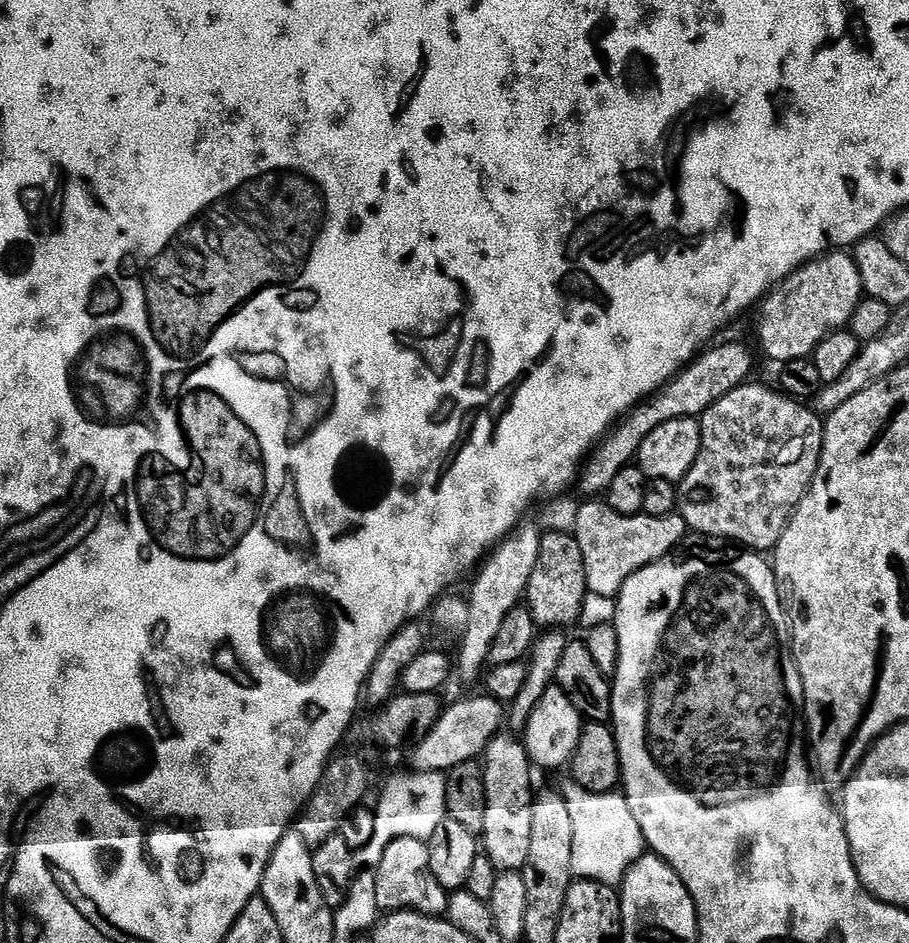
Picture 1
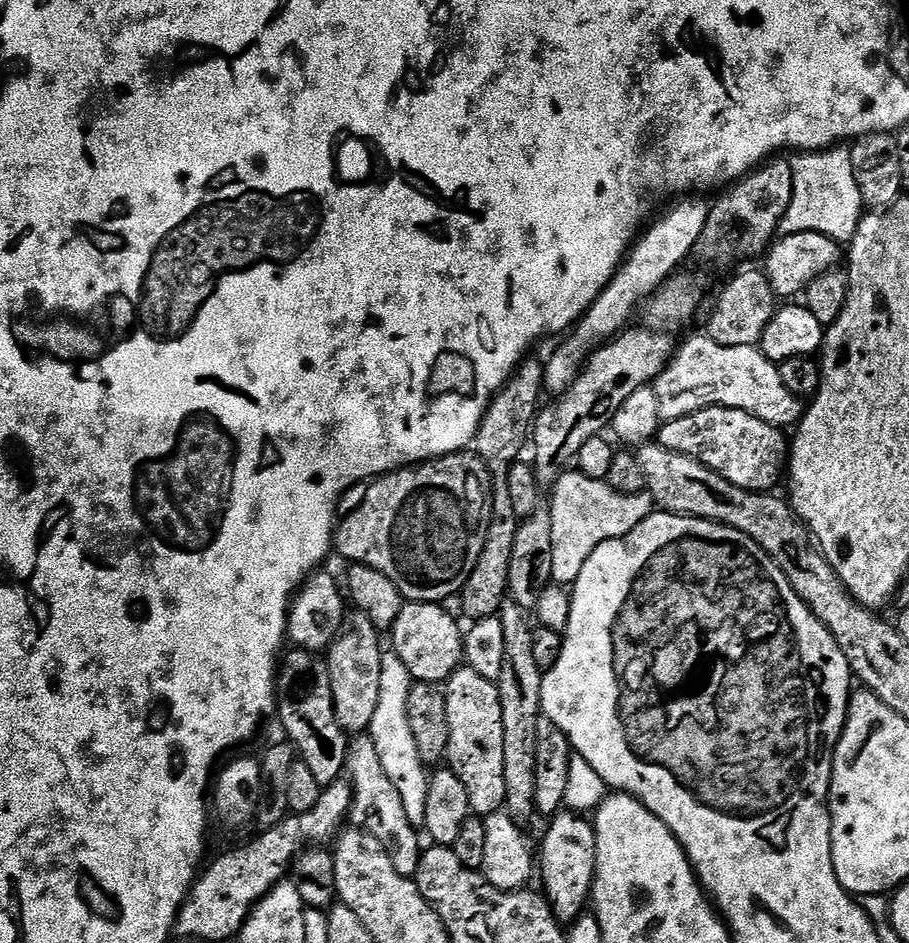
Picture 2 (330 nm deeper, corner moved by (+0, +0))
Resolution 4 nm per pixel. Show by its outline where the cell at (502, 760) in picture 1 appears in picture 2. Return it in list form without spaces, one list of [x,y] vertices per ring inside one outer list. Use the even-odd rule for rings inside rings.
[[[461,666],[443,685],[446,718],[448,719],[447,767],[460,779],[468,795],[468,806],[480,818],[505,807],[504,731],[502,706],[497,685],[478,674],[470,666]]]

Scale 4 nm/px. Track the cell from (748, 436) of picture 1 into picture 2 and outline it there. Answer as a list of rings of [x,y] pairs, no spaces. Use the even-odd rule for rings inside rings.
[[[703,408],[701,412],[695,412],[689,416],[683,416],[677,420],[669,420],[661,423],[658,433],[658,443],[671,452],[680,452],[683,456],[693,456],[699,464],[704,464],[710,470],[714,470],[726,482],[738,486],[742,490],[751,492],[771,493],[772,488],[780,480],[780,475],[785,475],[786,465],[790,460],[790,440],[783,436],[781,429],[774,424],[762,422],[760,418],[754,418],[752,414],[746,414],[742,410],[733,408]]]

